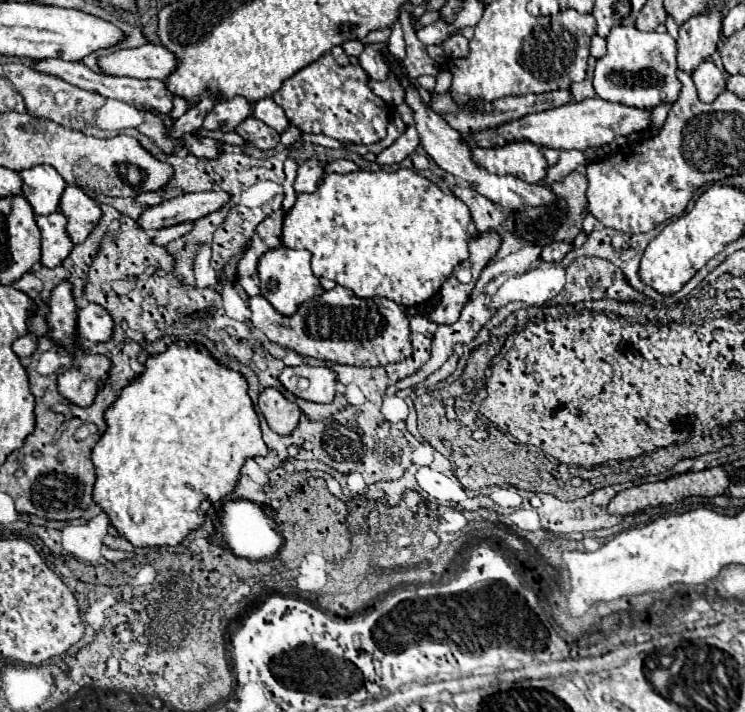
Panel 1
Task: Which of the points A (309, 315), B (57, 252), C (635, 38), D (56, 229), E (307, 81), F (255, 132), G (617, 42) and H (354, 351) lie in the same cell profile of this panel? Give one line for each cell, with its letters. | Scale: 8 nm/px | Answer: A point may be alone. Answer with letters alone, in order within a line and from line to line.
A H
B D
C G
E
F

